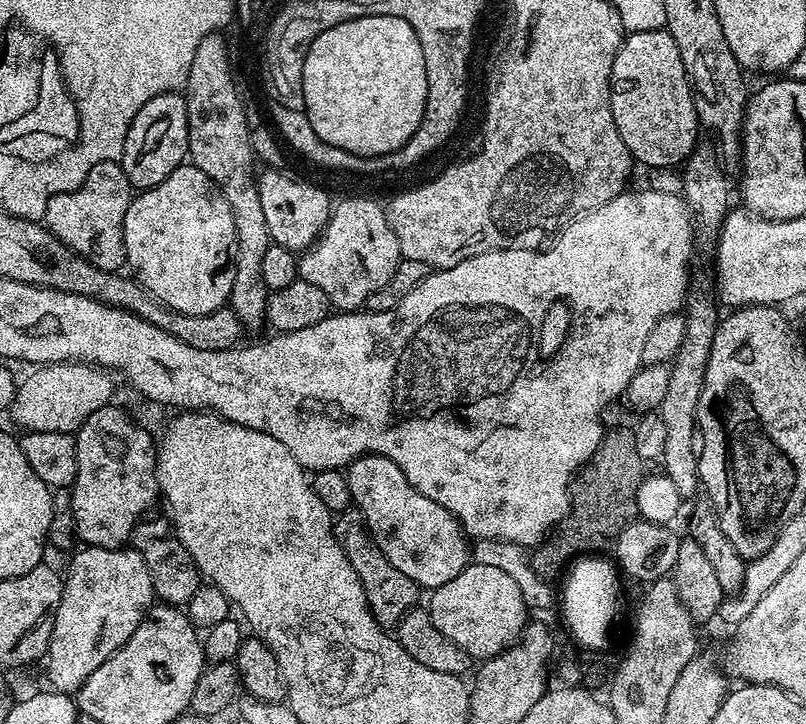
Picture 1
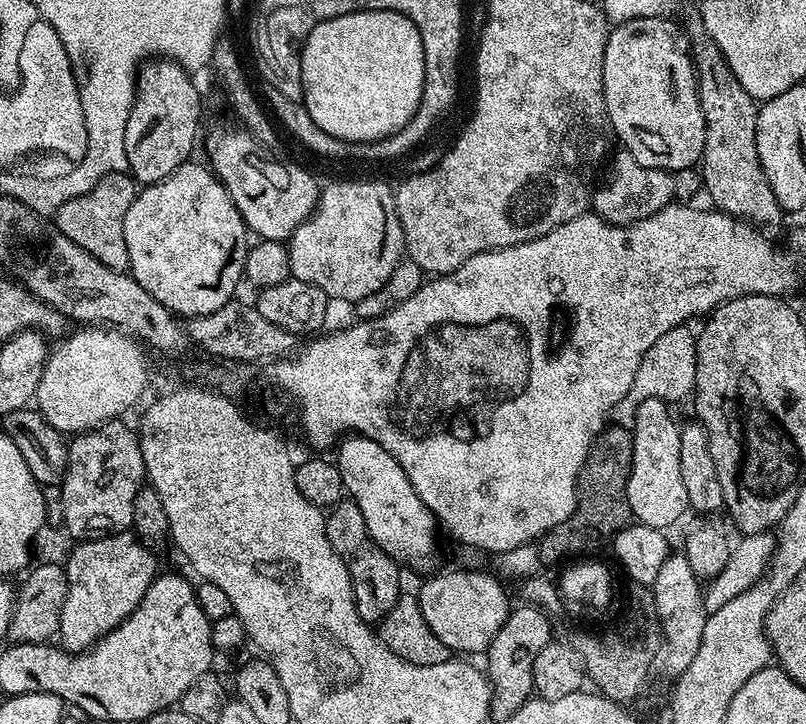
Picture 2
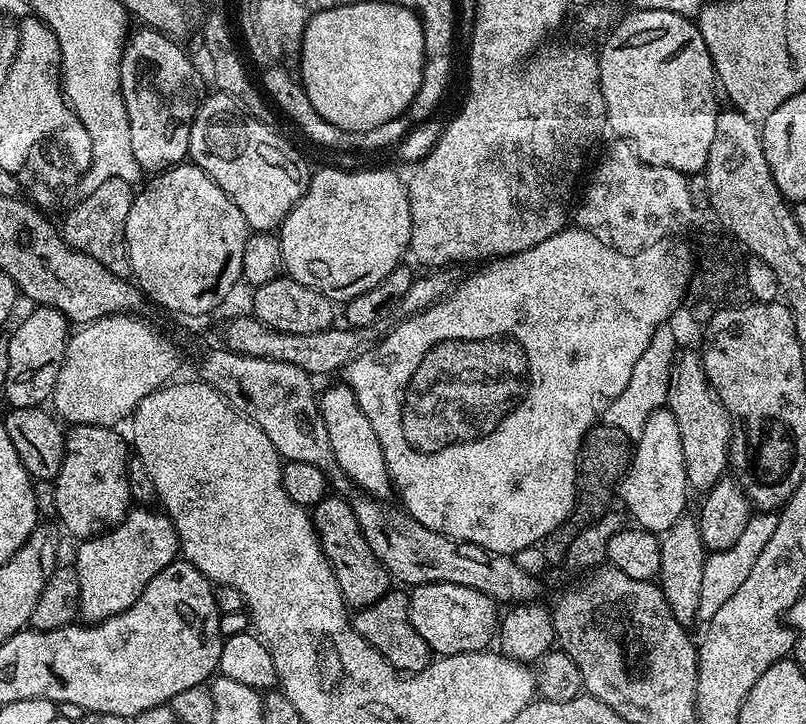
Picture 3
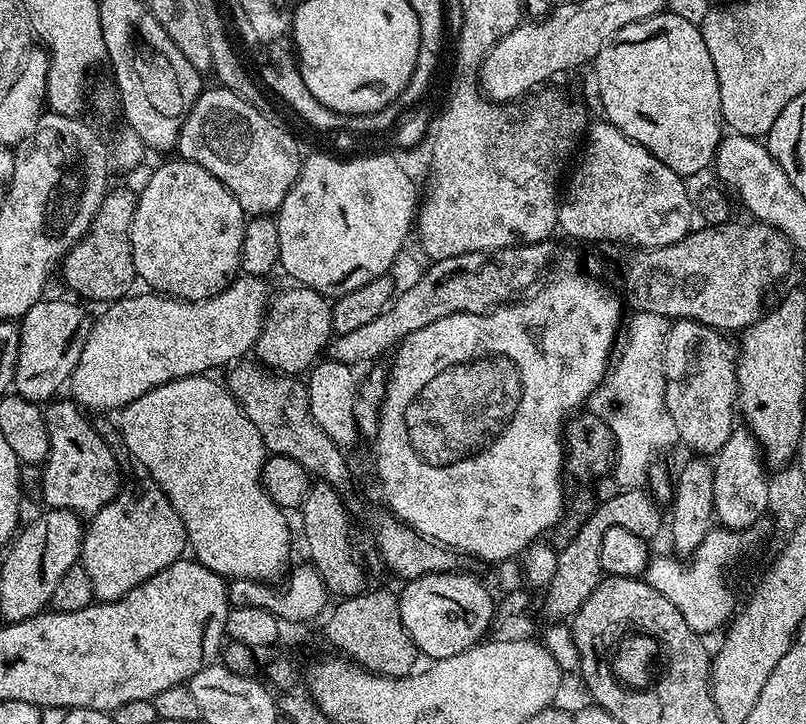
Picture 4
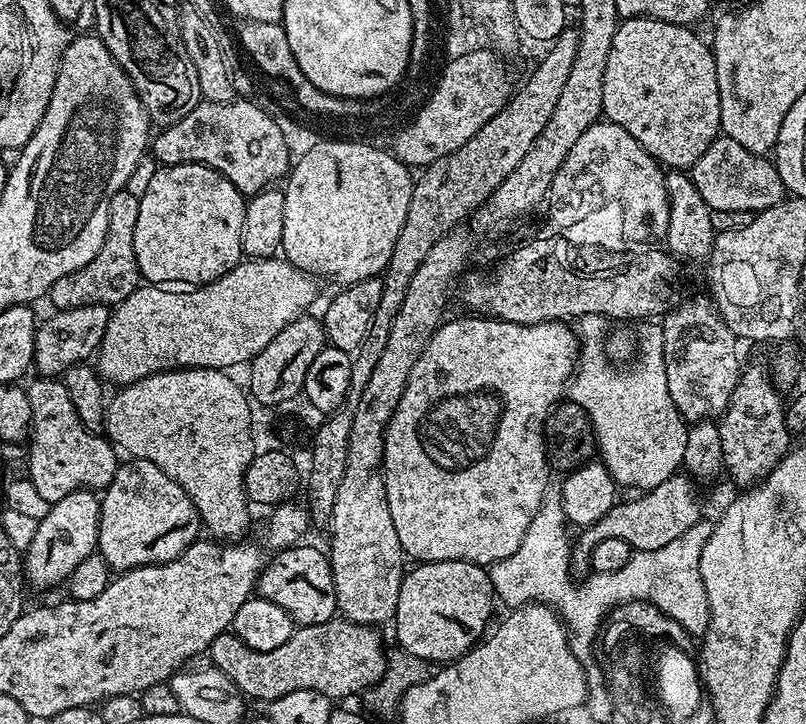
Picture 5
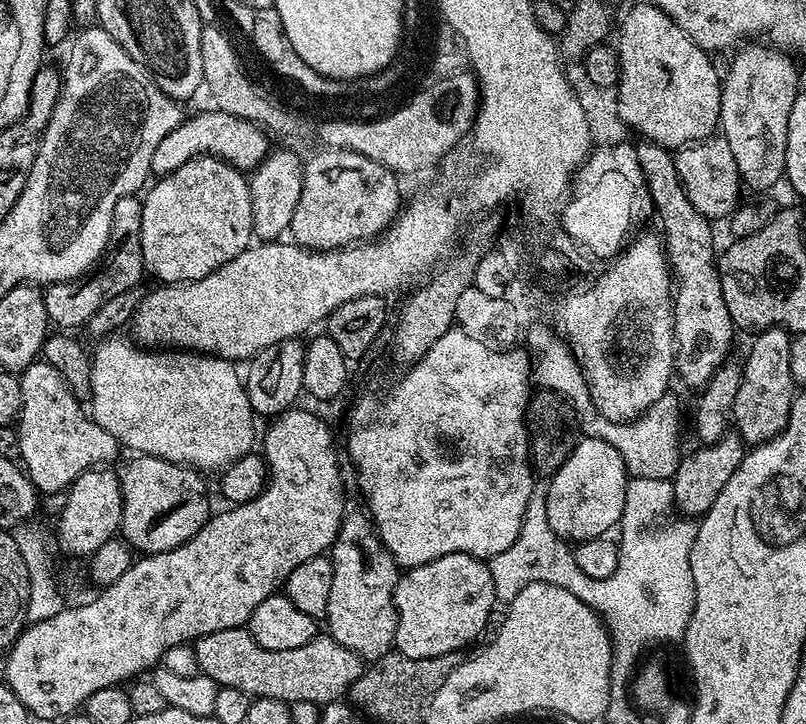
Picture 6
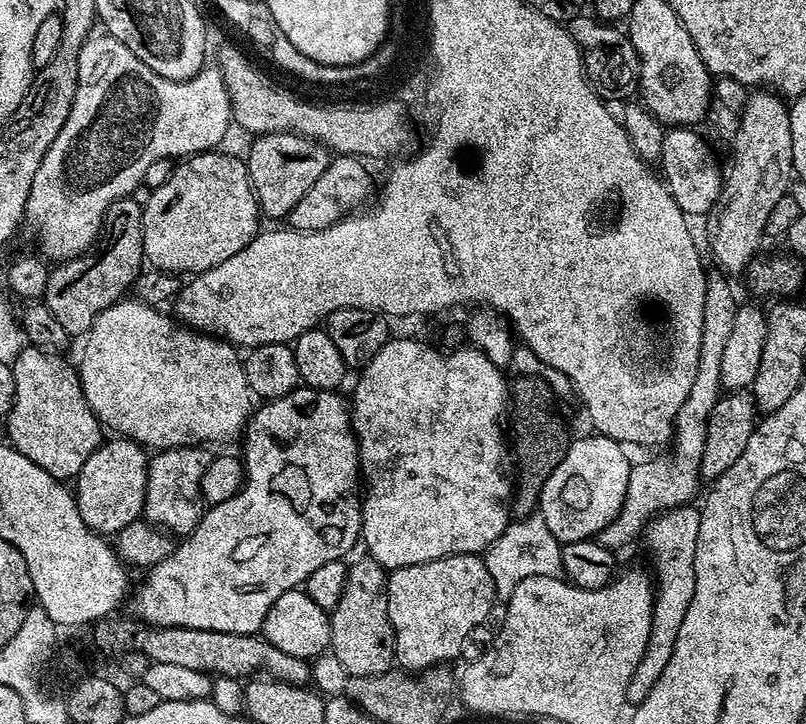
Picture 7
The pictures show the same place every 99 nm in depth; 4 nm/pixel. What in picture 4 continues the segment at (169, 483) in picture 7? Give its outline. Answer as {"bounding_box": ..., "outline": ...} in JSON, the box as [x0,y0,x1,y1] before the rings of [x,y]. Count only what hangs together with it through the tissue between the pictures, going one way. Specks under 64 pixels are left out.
{"bounding_box":[79,478,188,601],"outline":[[[147,478],[125,483],[116,497],[87,521],[80,547],[79,564],[90,577],[97,601],[117,600],[134,586],[146,582],[158,570],[181,559],[188,548],[188,535],[178,510],[155,482]]]}

